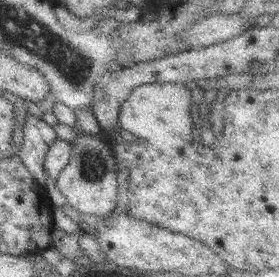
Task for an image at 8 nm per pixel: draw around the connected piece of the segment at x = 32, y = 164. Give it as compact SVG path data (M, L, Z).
M29 113L25 115L22 132L22 145L16 156L21 159L28 173L45 186L48 179L44 169L45 155L55 139L58 139L57 135L45 121Z

